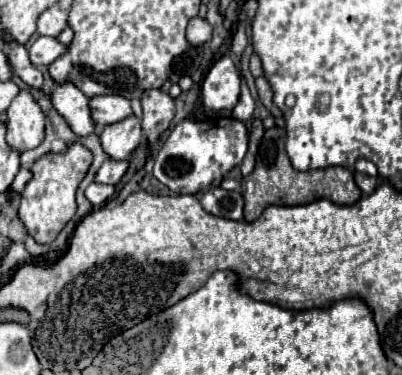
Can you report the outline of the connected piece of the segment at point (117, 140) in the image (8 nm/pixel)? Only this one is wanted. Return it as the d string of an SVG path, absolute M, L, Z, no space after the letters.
M130 116L128 120L122 120L118 124L110 124L102 130L100 142L104 152L112 160L128 160L130 154L140 146L142 142L142 130L140 120L136 116Z

